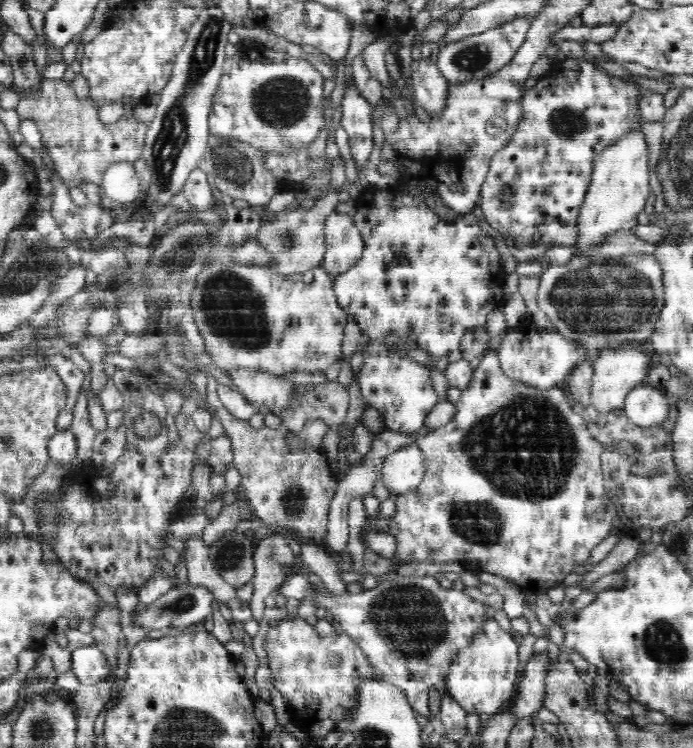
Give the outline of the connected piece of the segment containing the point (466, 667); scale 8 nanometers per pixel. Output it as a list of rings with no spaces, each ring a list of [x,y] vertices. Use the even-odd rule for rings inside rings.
[[[486,618],[482,632],[475,634],[466,646],[452,654],[447,692],[467,714],[501,713],[516,691],[518,666],[519,646],[514,642],[514,636],[502,630],[494,618]]]

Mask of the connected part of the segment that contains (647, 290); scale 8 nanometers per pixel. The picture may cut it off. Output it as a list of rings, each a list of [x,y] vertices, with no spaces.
[[[626,254],[619,257],[578,257],[578,255],[574,255],[566,265],[550,265],[547,269],[543,269],[540,274],[539,286],[537,293],[538,307],[545,312],[548,319],[556,326],[557,332],[573,342],[582,344],[584,348],[591,352],[598,350],[598,348],[618,348],[618,346],[624,346],[627,343],[644,342],[647,338],[650,338],[656,328],[659,314],[665,302],[662,267],[653,254]]]

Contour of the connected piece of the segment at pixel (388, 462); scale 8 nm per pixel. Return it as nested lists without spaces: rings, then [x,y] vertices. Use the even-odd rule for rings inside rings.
[[[413,442],[384,459],[380,480],[388,491],[401,495],[415,490],[422,482],[425,470],[424,455]]]

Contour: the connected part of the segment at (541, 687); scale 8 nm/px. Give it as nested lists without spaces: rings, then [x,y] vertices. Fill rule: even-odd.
[[[547,652],[534,656],[524,672],[524,679],[519,685],[517,696],[510,706],[511,712],[515,714],[517,724],[522,718],[535,715],[539,712],[546,696],[545,683],[551,660]]]

